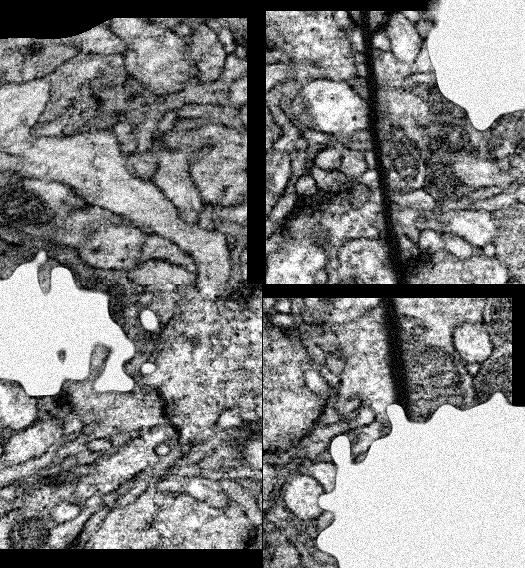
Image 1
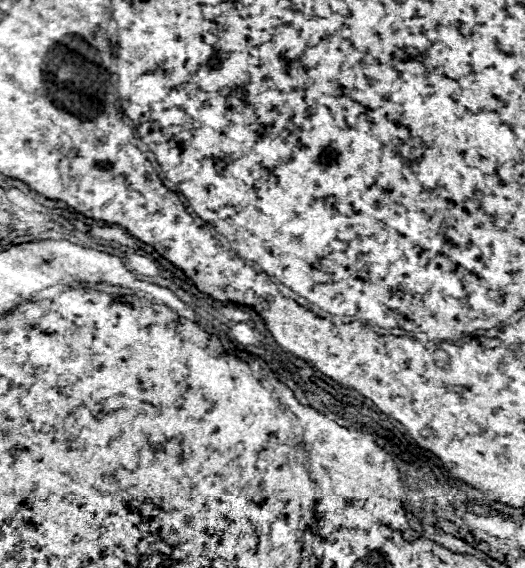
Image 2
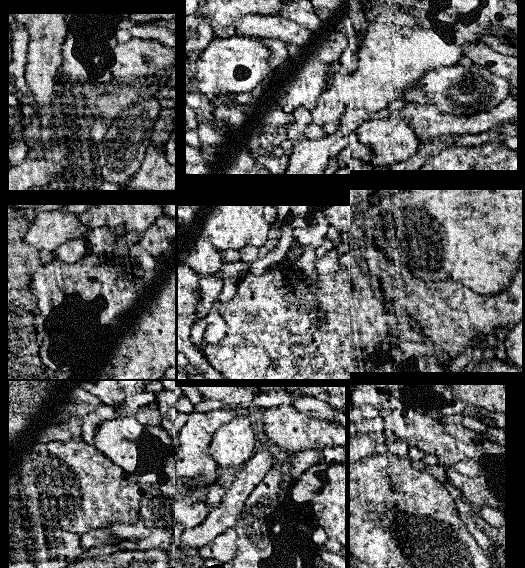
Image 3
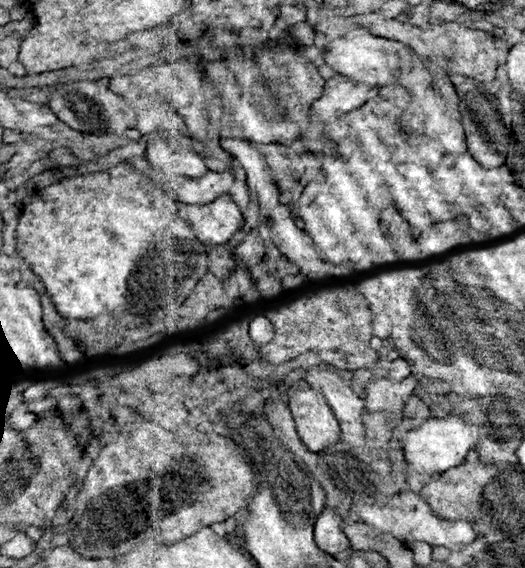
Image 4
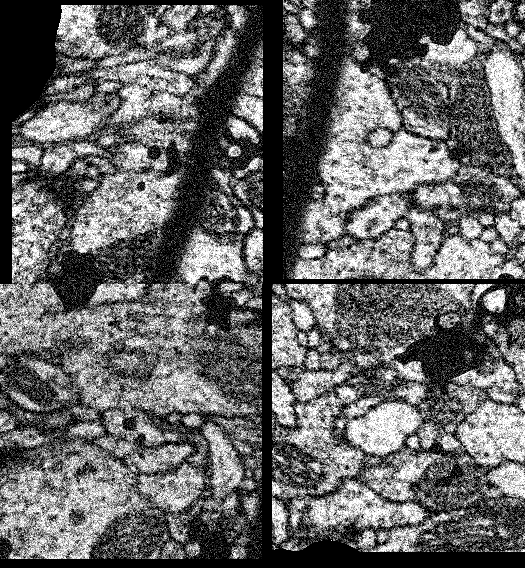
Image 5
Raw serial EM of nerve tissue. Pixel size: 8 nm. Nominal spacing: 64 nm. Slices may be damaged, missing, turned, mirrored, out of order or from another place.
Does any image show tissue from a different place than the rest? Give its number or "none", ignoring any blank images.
2

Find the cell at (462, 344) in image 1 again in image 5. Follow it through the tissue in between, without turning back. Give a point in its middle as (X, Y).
(490, 302)

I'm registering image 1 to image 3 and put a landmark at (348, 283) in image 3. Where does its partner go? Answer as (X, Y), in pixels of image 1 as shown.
(186, 312)

